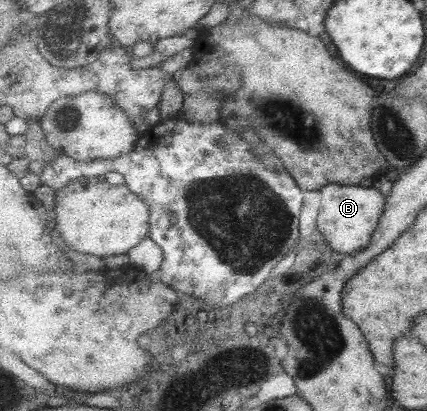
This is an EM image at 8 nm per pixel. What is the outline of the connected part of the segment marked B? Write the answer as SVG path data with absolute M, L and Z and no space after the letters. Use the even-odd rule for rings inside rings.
M331 183L321 187L318 230L329 243L328 248L353 256L367 248L379 228L387 205L386 195L374 187L345 186Z

